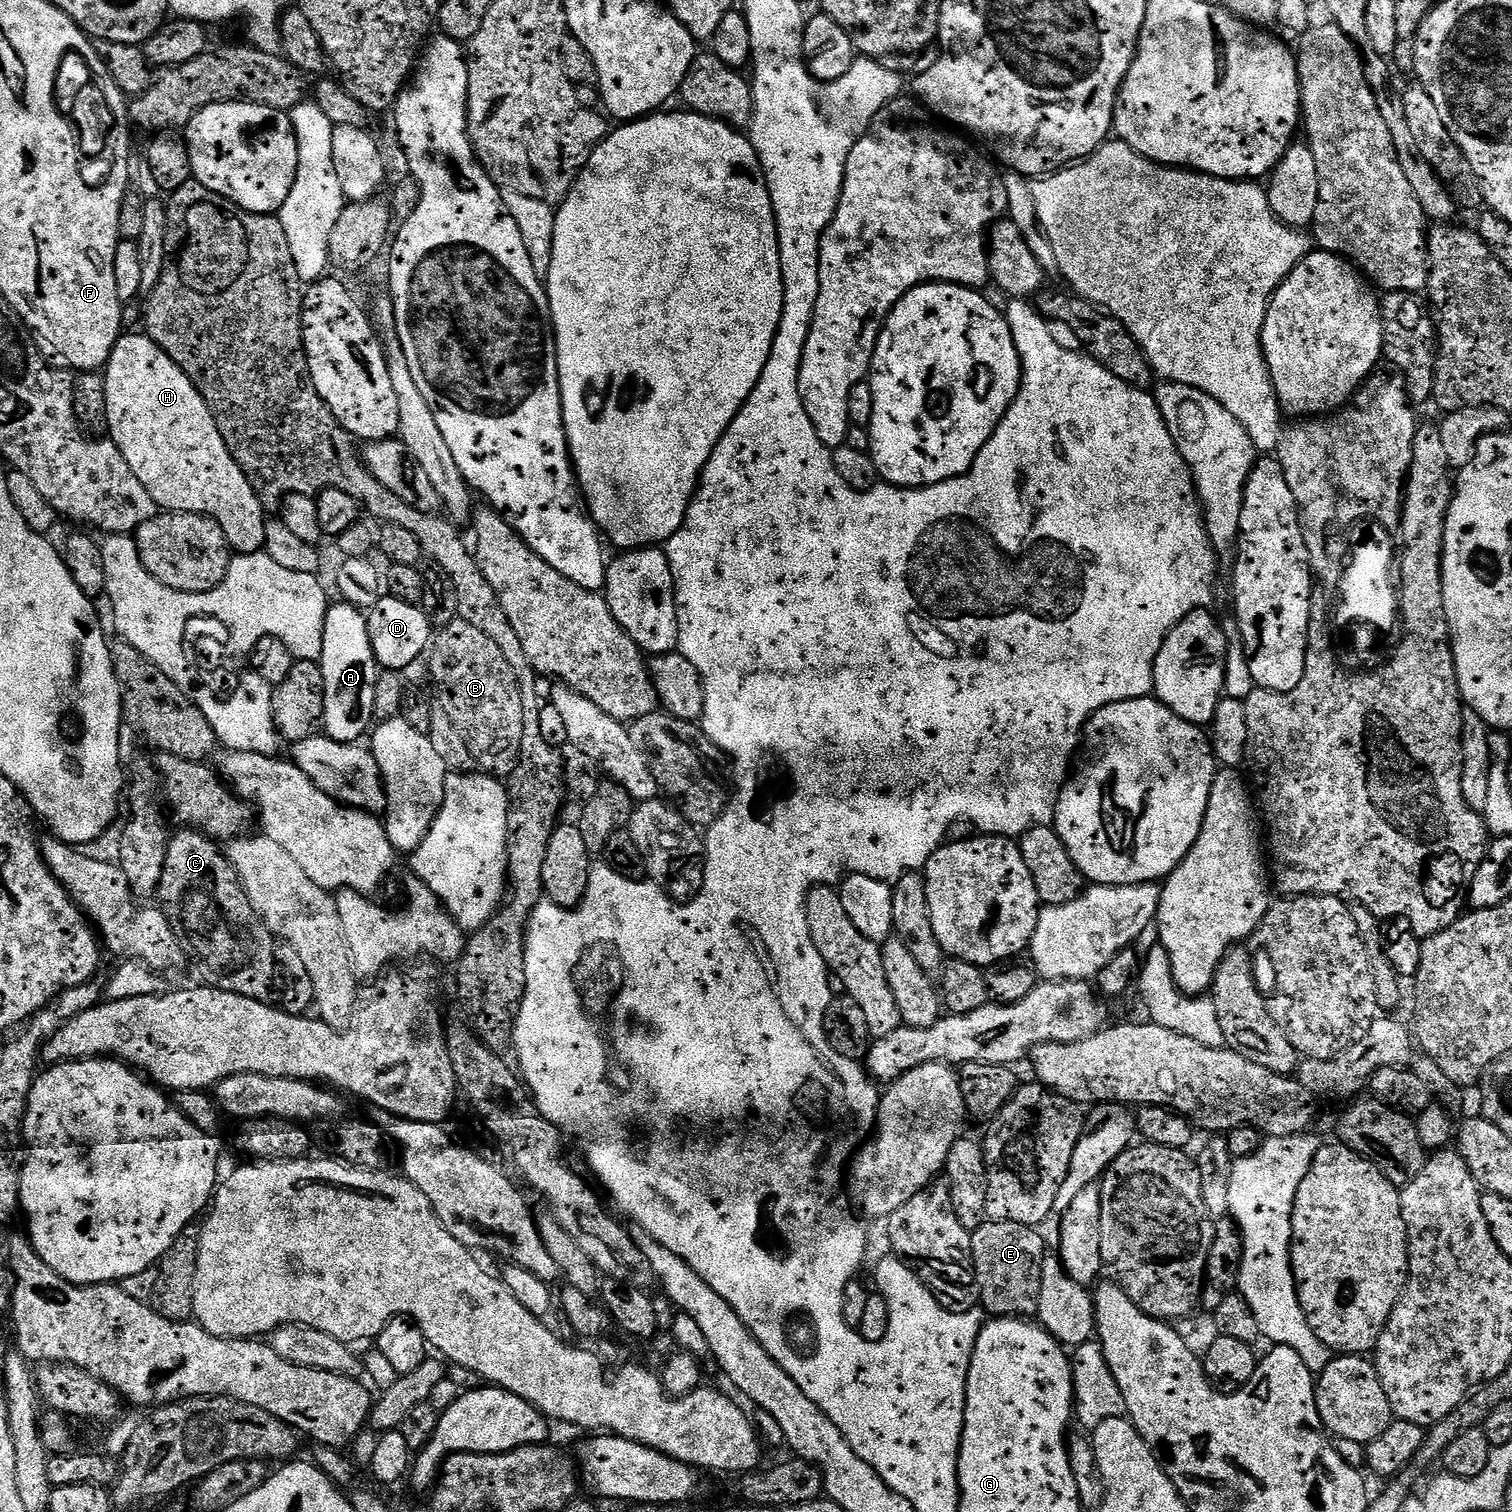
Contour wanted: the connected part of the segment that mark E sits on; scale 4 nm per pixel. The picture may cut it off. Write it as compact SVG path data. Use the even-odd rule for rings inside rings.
M989 1219L972 1232L975 1285L980 1289L983 1311L989 1317L1036 1316L1042 1294L1042 1262L1046 1255L1044 1240L1036 1232L1039 1231L1031 1224Z

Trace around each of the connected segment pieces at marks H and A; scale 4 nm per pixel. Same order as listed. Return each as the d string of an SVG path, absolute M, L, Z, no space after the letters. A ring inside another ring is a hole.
M124 334L121 335L120 341L114 346L114 350L110 354L102 375L104 377L104 385L106 386L107 435L114 442L114 446L118 446L122 458L126 458L126 462L130 462L130 470L134 470L134 475L138 478L138 482L142 482L142 486L146 486L146 490L150 490L150 498L154 498L157 509L166 512L193 512L194 514L208 516L211 520L217 520L222 526L222 530L226 534L228 547L232 549L233 553L245 556L246 554L254 554L261 551L266 542L266 526L269 522L264 503L258 498L254 486L250 486L246 474L242 474L242 466L238 466L238 462L234 462L226 442L222 442L222 434L218 430L218 426L214 422L206 402L202 398L202 394L198 394L198 390L192 385L186 373L148 335L128 336L128 334Z
M343 602L333 603L329 607L318 663L324 683L323 735L338 743L355 744L363 741L374 724L375 683L380 672L374 648L370 646L368 618L361 609Z

